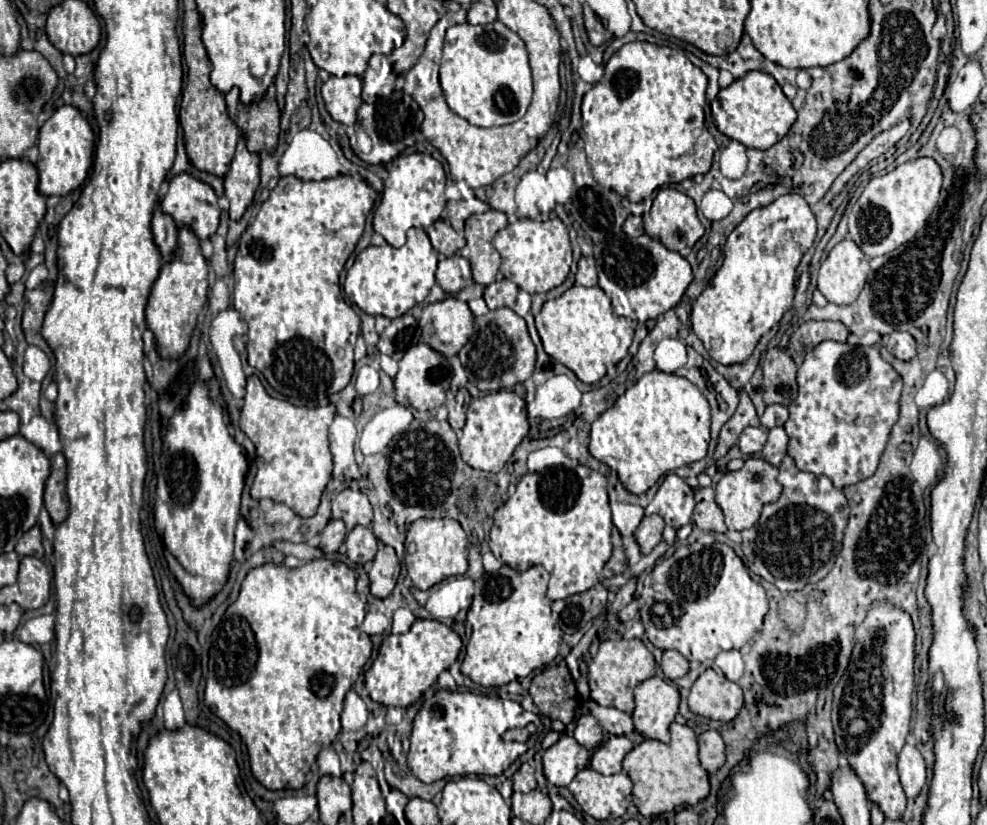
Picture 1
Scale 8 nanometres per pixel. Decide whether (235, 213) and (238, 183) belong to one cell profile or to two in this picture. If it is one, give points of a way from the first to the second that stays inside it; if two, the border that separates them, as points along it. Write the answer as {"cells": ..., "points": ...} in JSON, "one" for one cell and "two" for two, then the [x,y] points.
{"cells":"one","points":[[243,201]]}

